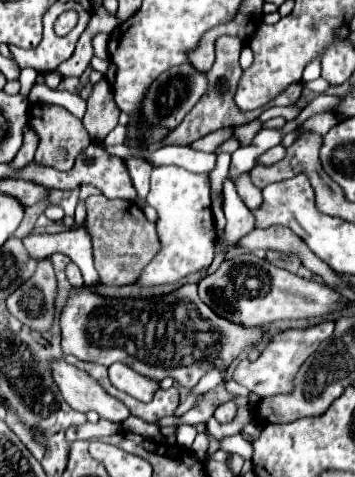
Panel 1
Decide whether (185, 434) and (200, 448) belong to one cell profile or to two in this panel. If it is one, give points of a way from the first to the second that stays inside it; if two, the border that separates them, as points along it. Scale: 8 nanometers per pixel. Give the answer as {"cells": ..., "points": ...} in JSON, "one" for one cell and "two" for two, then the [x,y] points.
{"cells":"two","points":[[189,451],[198,433]]}

